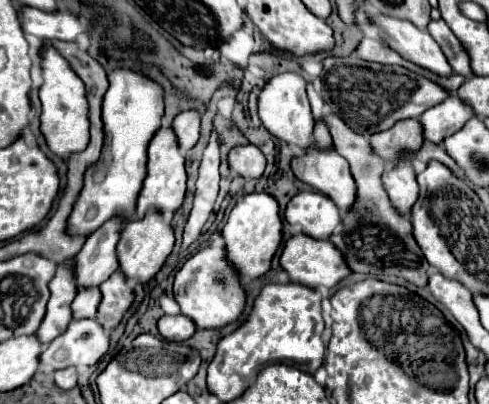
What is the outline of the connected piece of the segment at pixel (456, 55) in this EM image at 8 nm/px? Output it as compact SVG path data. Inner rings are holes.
M438 19L438 21L430 21L428 23L428 31L430 35L438 41L442 53L446 55L450 67L454 73L458 75L466 75L470 77L472 75L472 69L470 69L470 59L464 51L464 47L460 45L460 41L456 39L456 35L452 33L452 29L446 25L444 19Z

